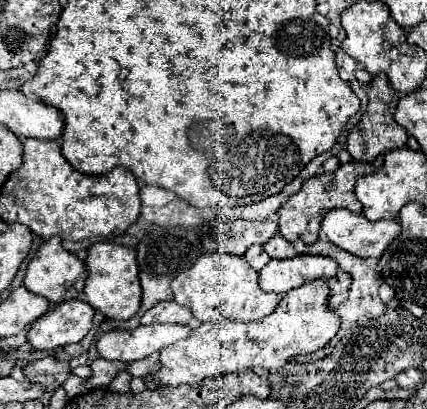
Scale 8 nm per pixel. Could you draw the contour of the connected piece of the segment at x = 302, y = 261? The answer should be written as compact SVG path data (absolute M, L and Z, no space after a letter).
M295 256L291 260L271 260L259 272L259 286L265 292L285 294L315 278L331 278L337 274L337 262L327 256Z

